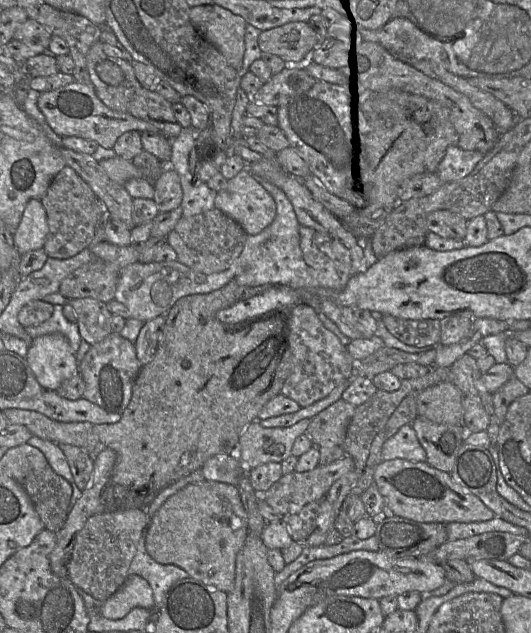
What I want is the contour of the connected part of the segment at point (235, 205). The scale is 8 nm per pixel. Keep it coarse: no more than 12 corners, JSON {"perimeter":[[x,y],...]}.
{"perimeter":[[247,167],[214,205],[247,235],[276,216],[273,197]]}

